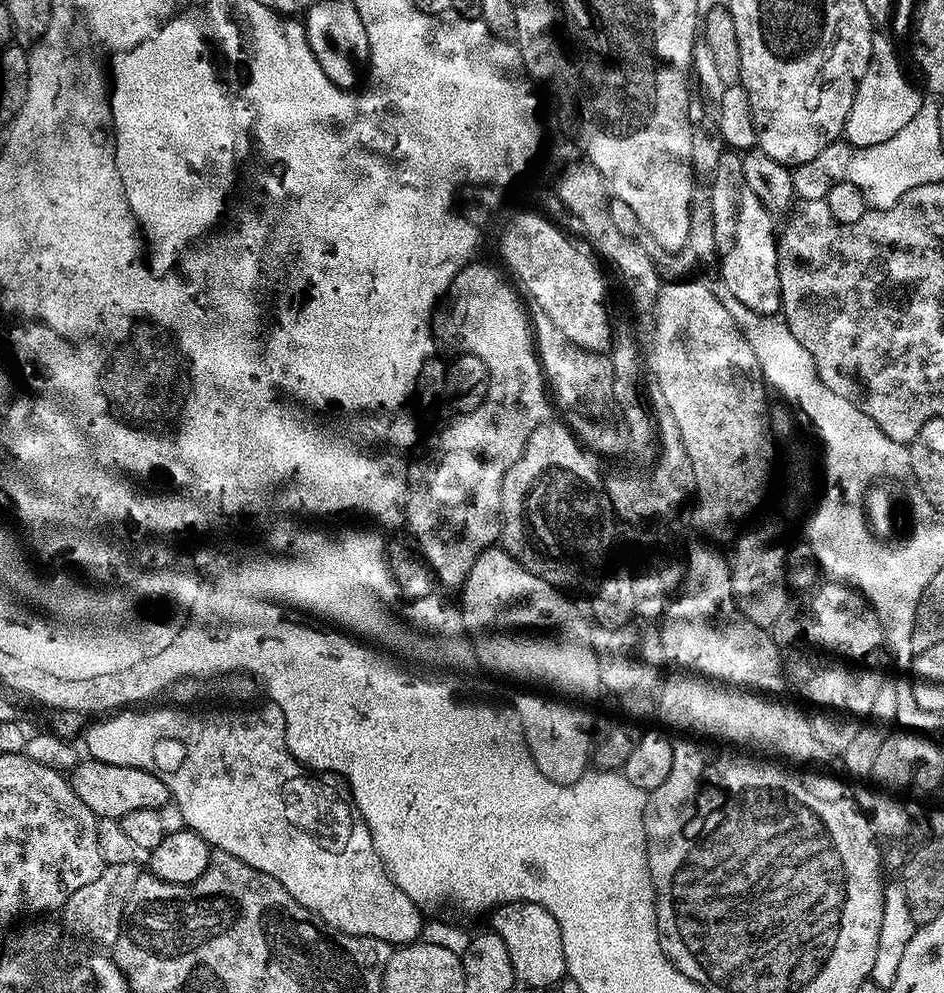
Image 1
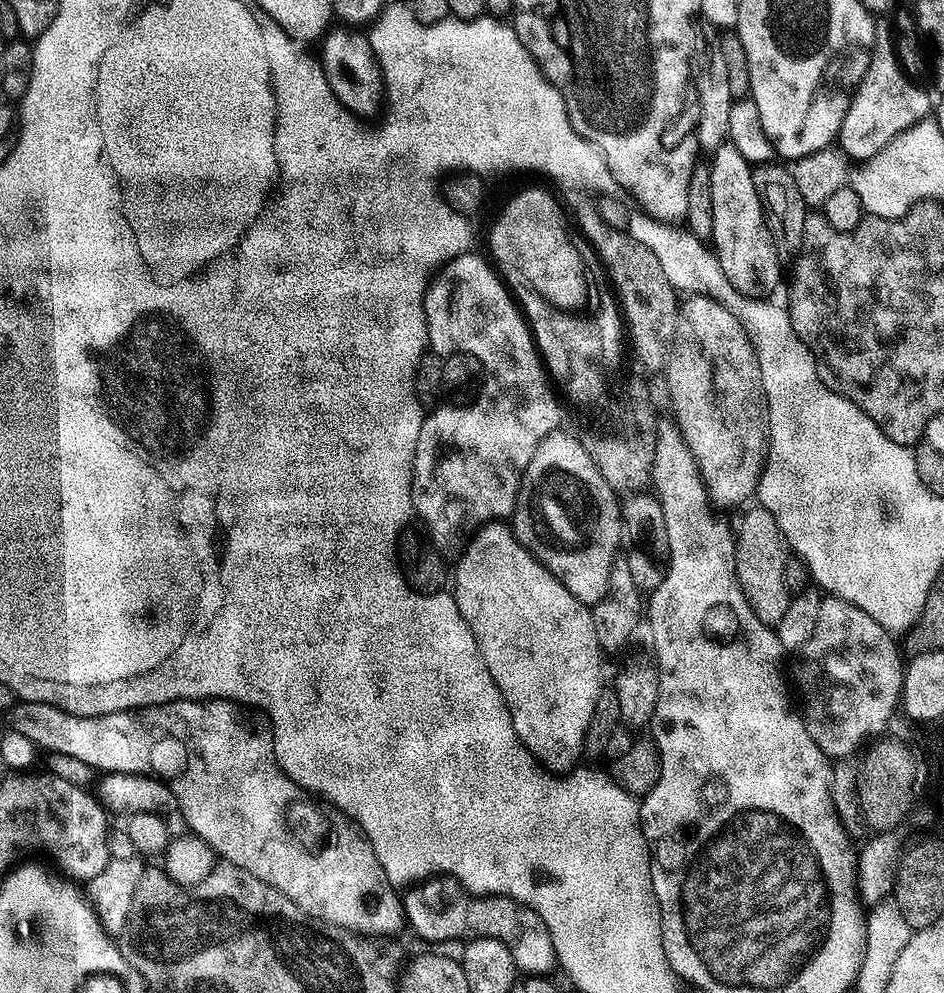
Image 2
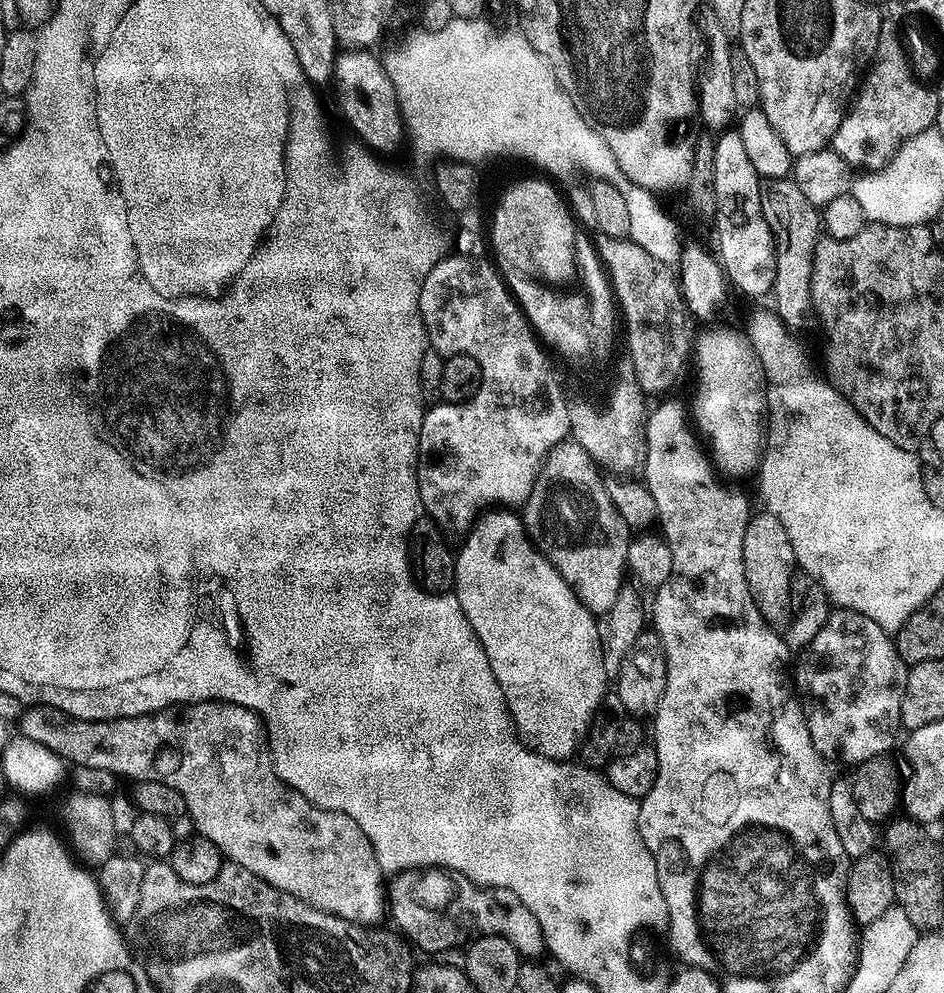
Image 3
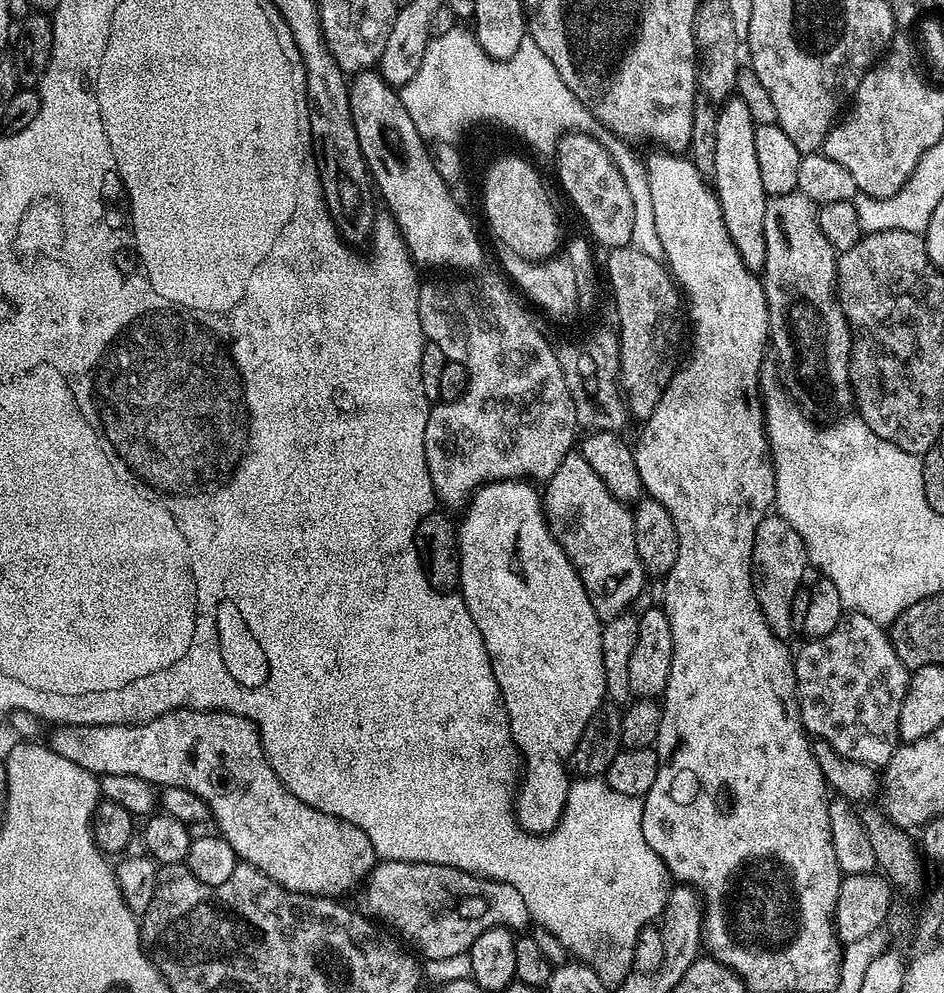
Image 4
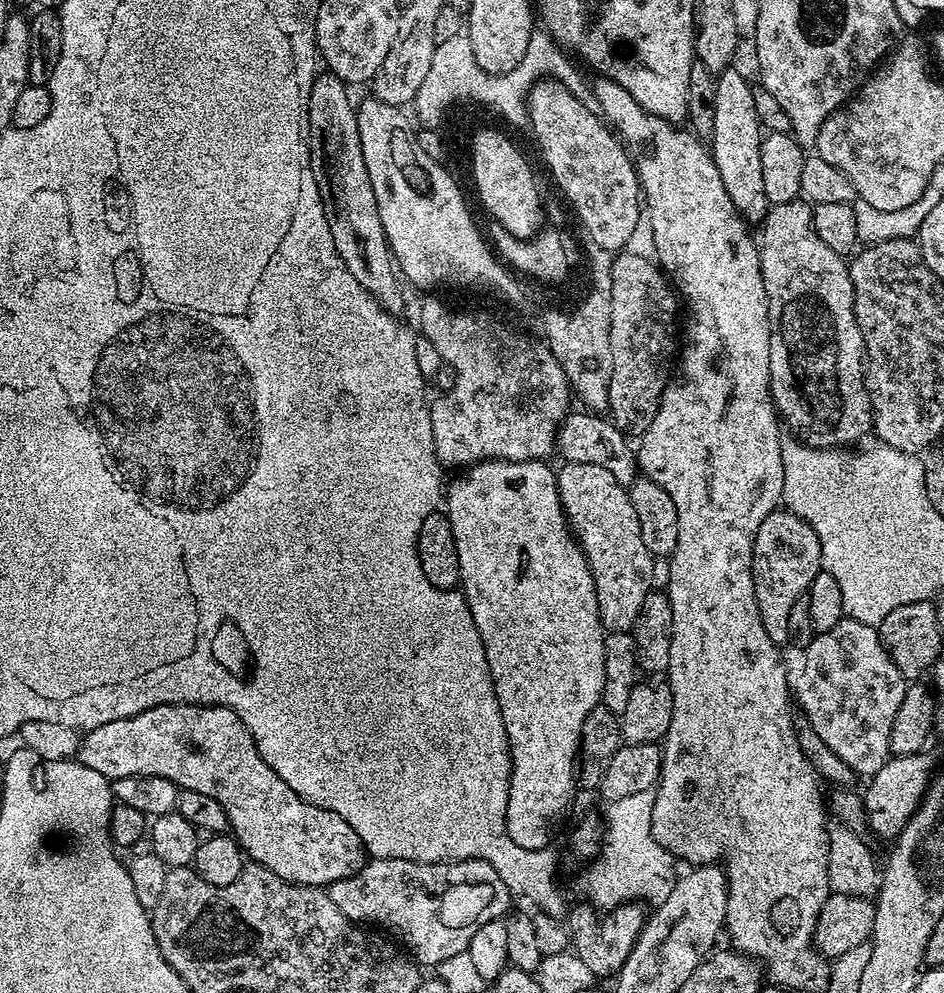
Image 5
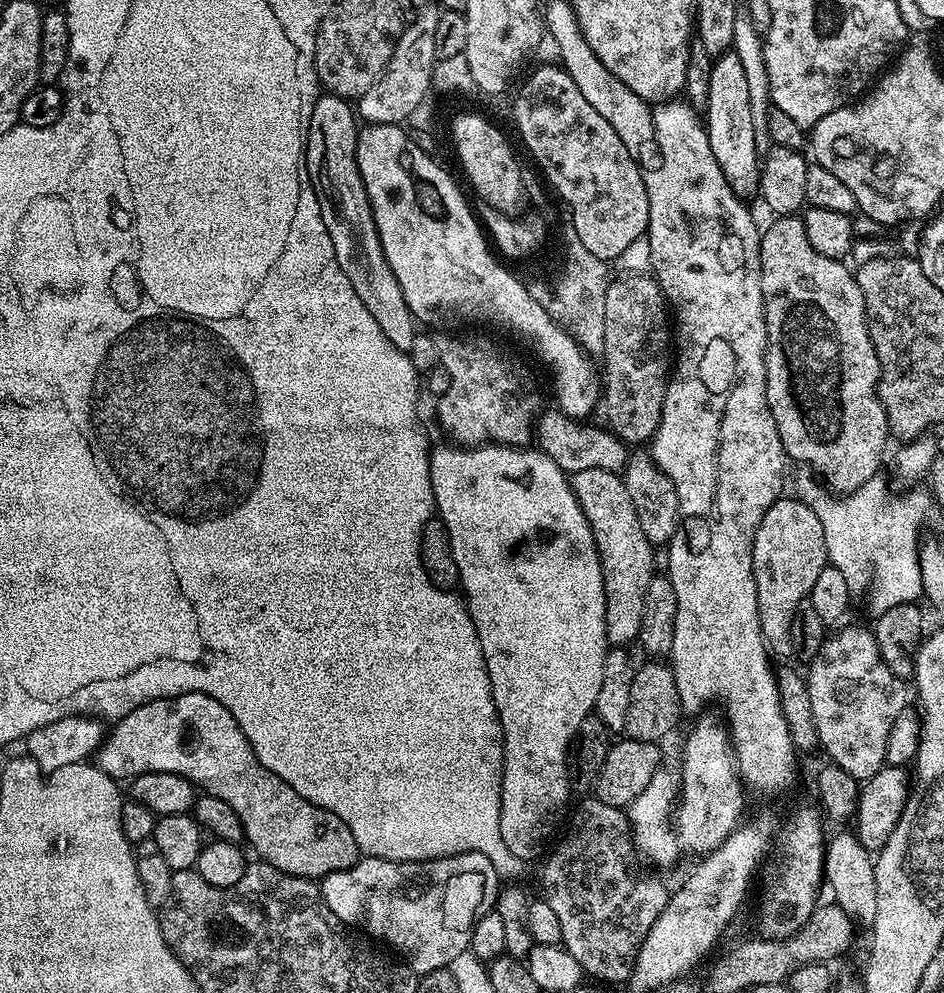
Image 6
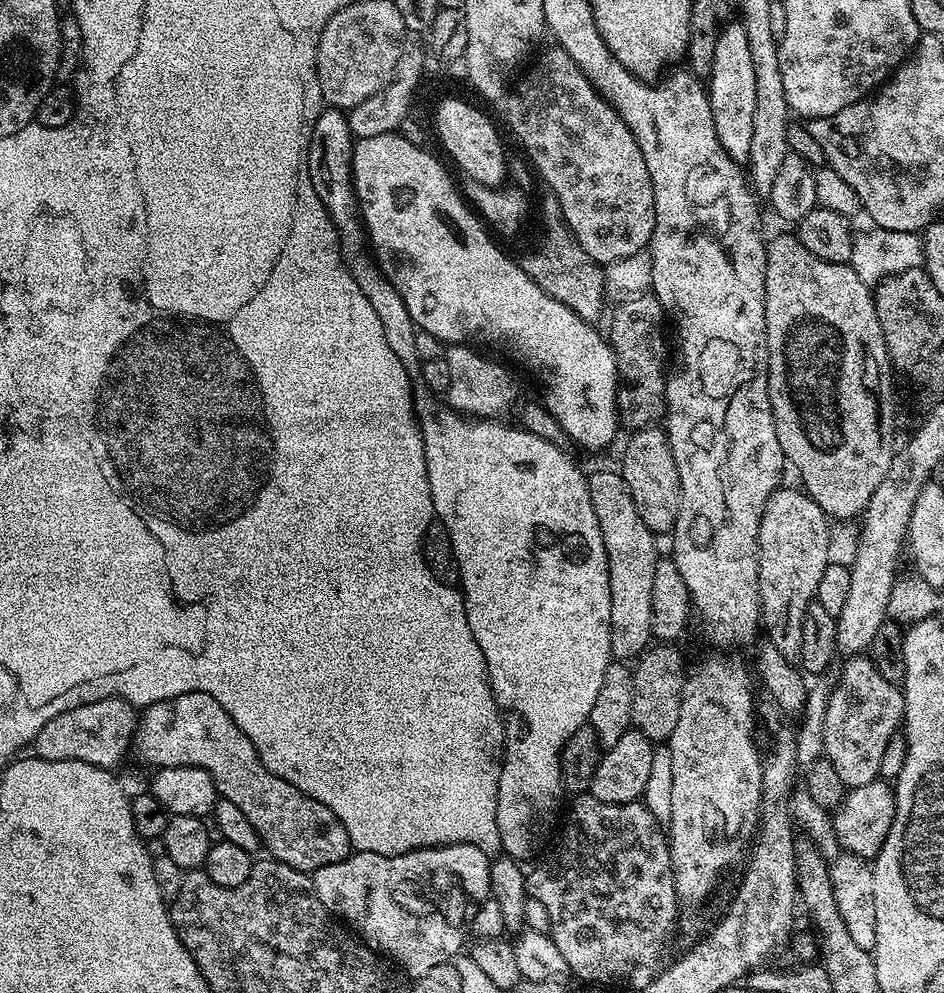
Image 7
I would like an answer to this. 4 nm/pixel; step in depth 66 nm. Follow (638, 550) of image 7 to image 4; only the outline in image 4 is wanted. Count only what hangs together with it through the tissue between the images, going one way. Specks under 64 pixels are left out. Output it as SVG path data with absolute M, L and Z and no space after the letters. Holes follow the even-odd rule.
M580 454L562 458L562 466L558 466L556 472L558 480L550 480L550 496L562 498L550 498L550 512L562 512L566 524L578 524L566 526L562 532L562 550L566 558L570 558L578 578L582 578L590 606L594 606L600 621L625 615L631 609L628 607L639 598L646 581L644 567L638 558L638 546L634 546L633 513L611 496L602 478Z

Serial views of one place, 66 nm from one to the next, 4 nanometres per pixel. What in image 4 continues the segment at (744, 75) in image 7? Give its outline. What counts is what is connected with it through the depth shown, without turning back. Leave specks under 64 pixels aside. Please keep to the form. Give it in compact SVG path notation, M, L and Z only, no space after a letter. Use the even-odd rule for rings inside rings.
M729 98L719 105L716 121L718 134L714 146L714 191L722 206L726 230L746 266L759 273L766 262L766 238L764 219L769 195L762 186L762 170L758 166L758 153L754 151L756 121L750 114L746 102Z

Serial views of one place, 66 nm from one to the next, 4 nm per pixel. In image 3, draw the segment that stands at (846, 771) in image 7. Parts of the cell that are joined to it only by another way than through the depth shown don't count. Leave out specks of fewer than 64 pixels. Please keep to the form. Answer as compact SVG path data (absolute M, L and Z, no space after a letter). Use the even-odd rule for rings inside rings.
M837 607L829 611L826 626L818 634L818 638L814 638L808 654L797 668L795 665L794 688L802 694L804 719L808 721L810 738L817 750L825 760L841 760L849 766L887 753L887 748L892 744L892 735L896 728L901 727L900 711L909 670L909 665L898 654L895 639L886 630L882 630L878 622L866 618L866 614L862 614L860 618L860 614L854 610L846 614L846 608Z

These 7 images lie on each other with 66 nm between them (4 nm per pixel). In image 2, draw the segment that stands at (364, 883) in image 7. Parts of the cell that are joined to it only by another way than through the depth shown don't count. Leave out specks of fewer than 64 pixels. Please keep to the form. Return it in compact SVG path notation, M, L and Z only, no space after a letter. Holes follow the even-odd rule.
M441 874L405 891L402 903L407 923L424 940L456 940L461 936L461 941L467 942L494 938L510 950L517 969L529 977L543 977L557 967L554 942L540 915L509 896L462 894L459 880Z

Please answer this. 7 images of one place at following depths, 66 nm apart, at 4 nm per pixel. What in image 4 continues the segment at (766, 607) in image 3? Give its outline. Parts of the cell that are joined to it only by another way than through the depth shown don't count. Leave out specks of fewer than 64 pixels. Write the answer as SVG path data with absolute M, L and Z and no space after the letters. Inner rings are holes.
M769 514L758 526L752 547L752 585L758 598L758 606L766 618L766 626L779 640L791 641L794 631L791 626L791 603L795 592L805 583L804 571L809 571L808 551L794 526L779 514Z

